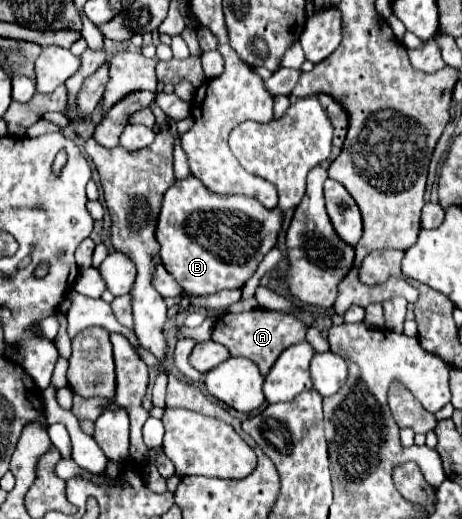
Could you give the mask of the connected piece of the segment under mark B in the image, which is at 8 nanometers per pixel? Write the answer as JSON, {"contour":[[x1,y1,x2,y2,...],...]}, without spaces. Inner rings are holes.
{"contour":[[192,175,176,181,164,193,156,225,160,259,176,283,192,295,240,289,276,243,276,231,282,225,280,209,266,209,260,201,246,195,228,197,229,202,224,203,224,195,206,189],[254,225,262,225,262,239,254,237]]}

